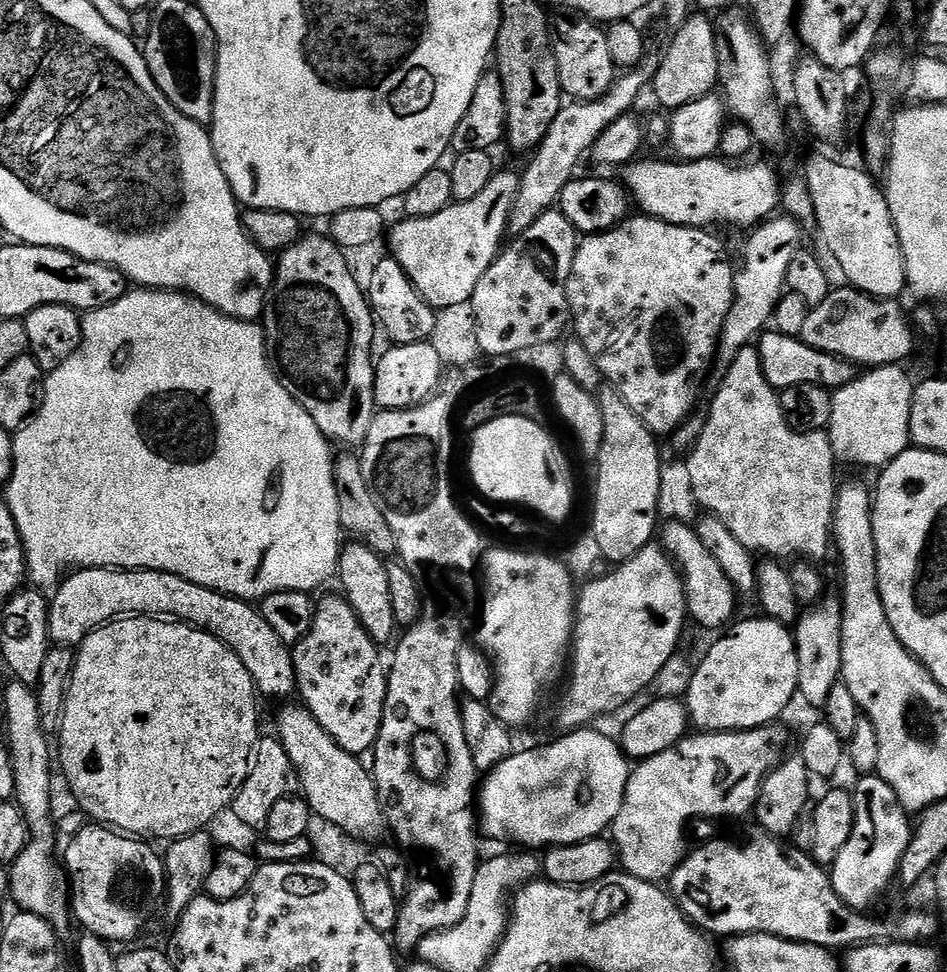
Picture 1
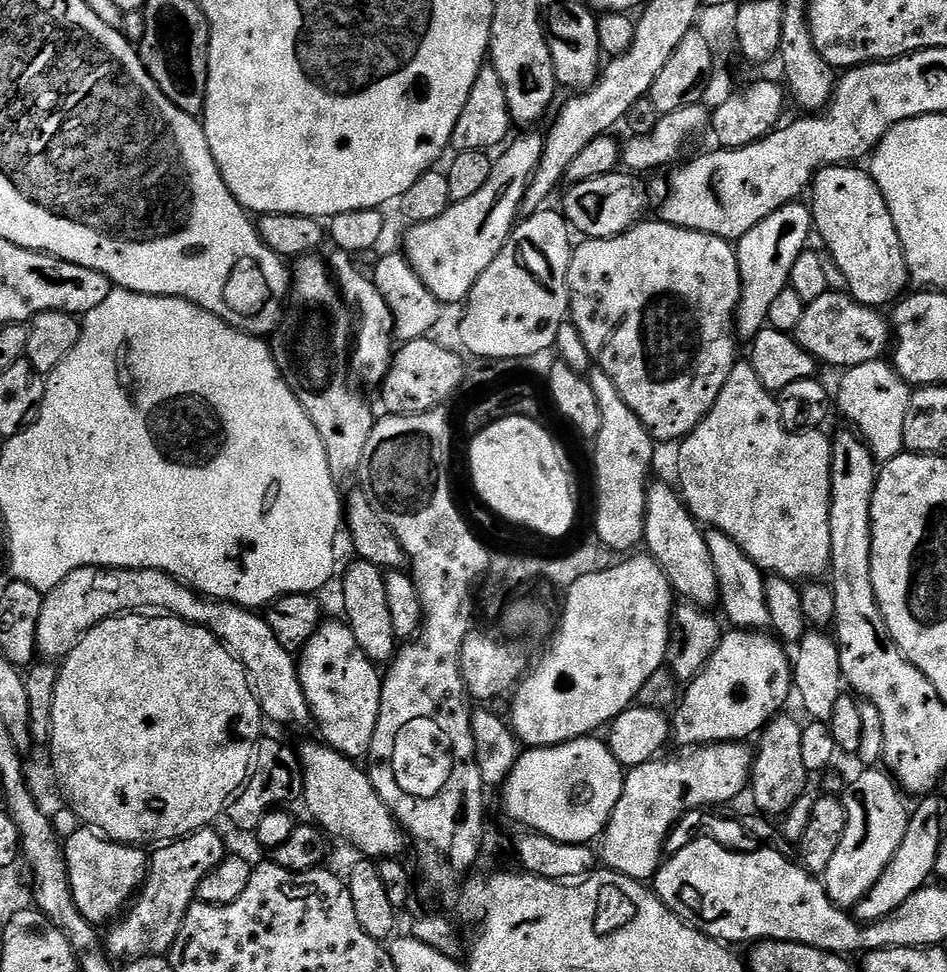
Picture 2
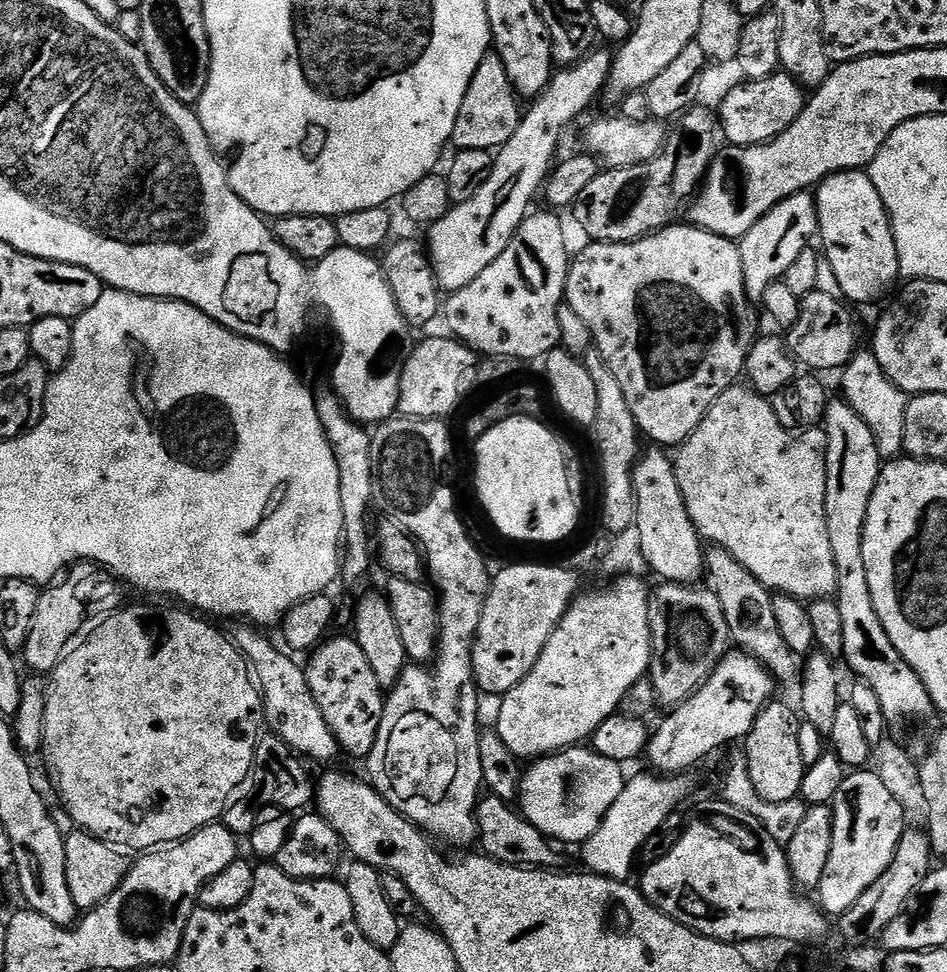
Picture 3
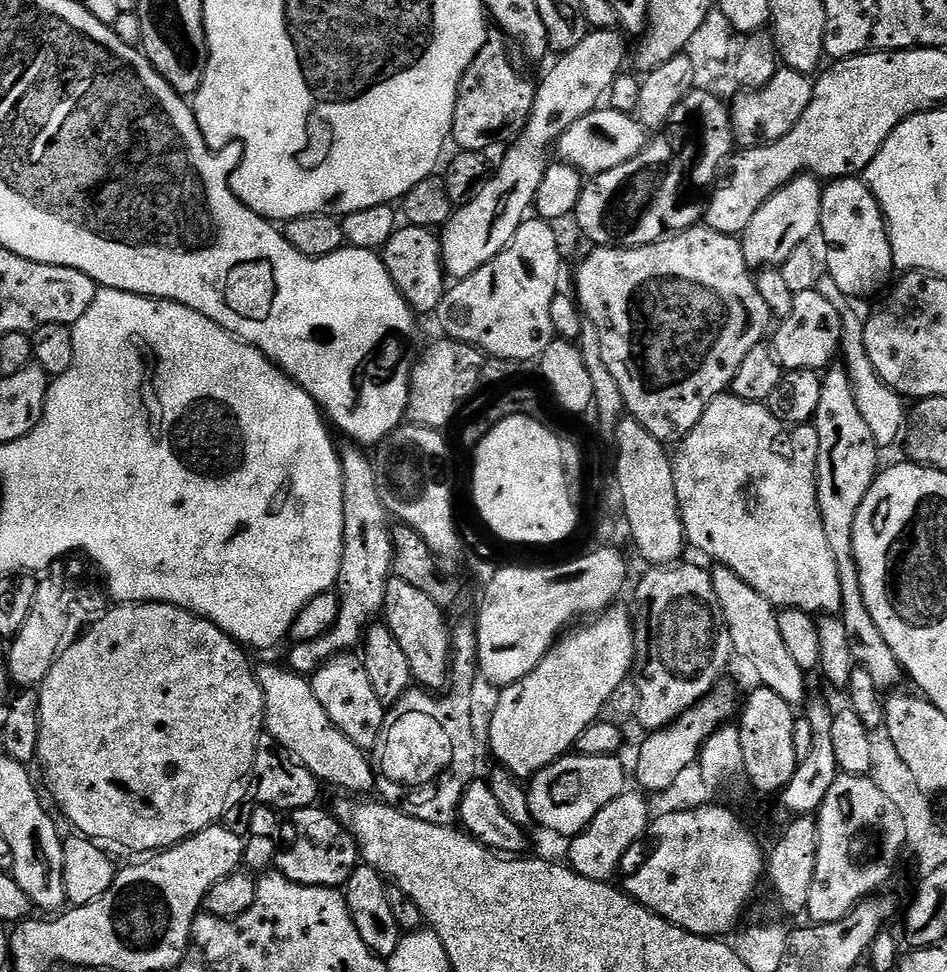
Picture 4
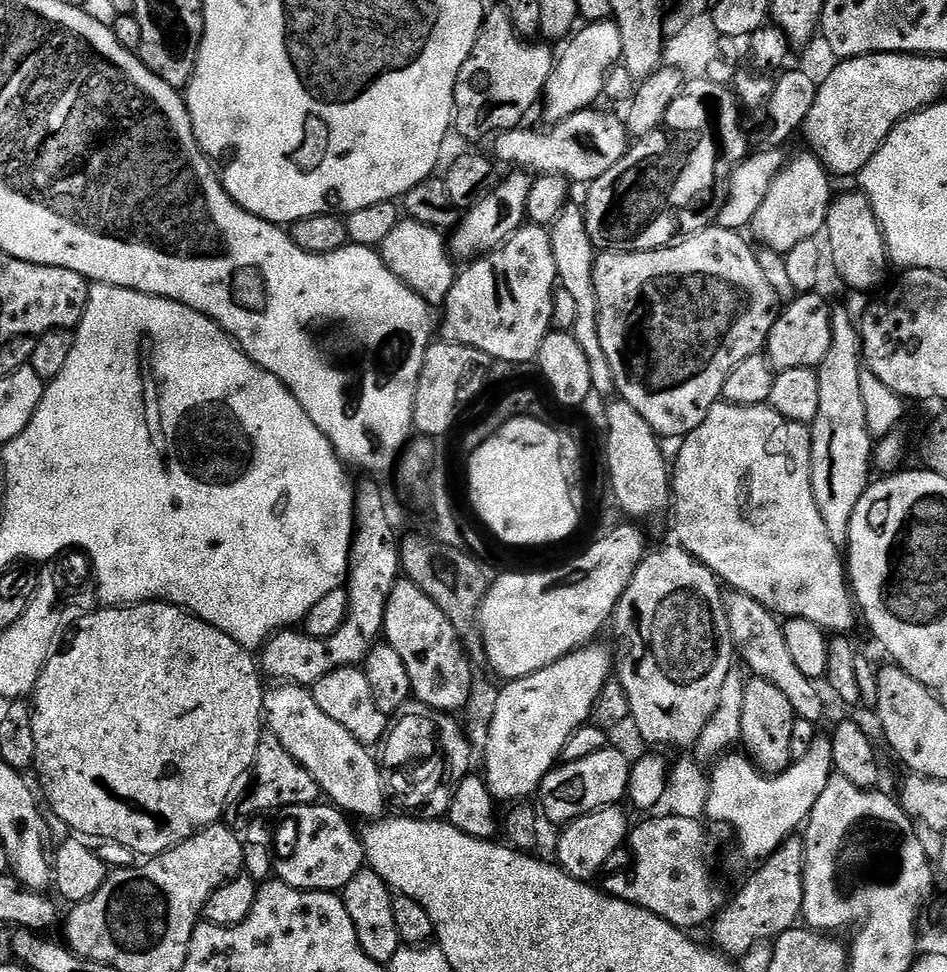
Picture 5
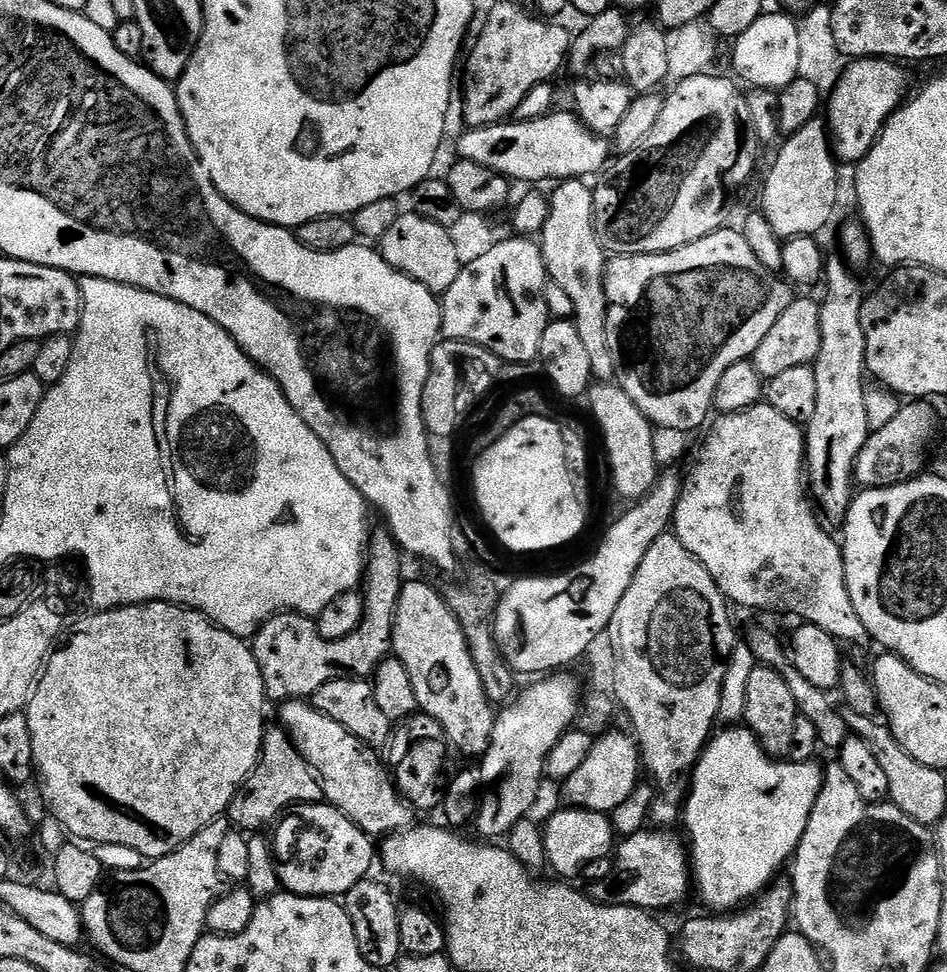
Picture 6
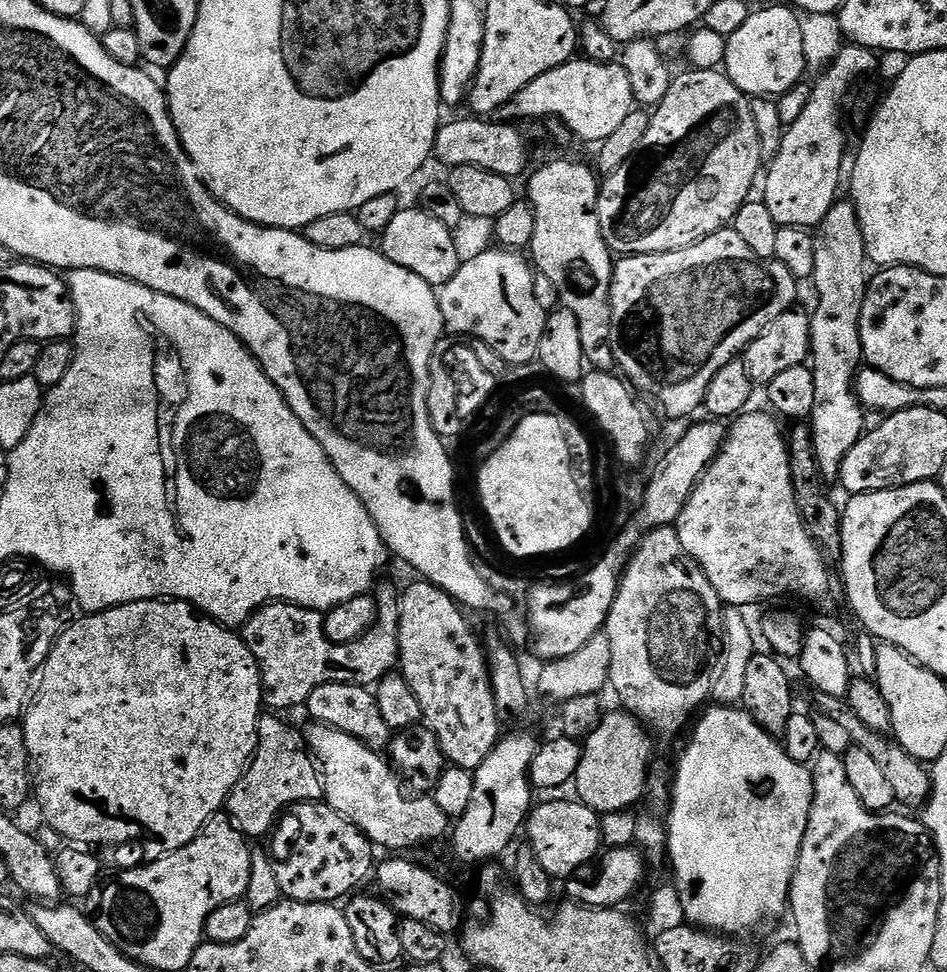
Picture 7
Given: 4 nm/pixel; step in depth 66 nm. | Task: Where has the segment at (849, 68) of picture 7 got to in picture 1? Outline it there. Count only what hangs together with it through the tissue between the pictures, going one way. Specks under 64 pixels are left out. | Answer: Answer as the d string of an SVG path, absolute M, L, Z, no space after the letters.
M776 214L763 221L759 226L751 229L748 241L744 244L744 265L737 267L734 272L734 283L732 286L732 305L726 314L726 322L720 331L720 339L716 345L714 357L715 367L727 370L734 362L734 358L743 348L749 347L769 327L776 310L776 304L786 291L786 270L790 270L790 258L801 251L800 235L802 229L793 216L787 214Z

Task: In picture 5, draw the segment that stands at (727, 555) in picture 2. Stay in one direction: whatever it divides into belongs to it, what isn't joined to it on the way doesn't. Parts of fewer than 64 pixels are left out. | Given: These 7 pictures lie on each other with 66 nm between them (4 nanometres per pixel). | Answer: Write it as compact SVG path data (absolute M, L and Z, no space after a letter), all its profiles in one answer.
M729 591L724 598L724 609L726 610L726 622L730 622L730 638L736 647L736 656L744 659L746 667L752 671L751 675L757 680L771 682L778 686L790 706L794 706L797 717L812 724L819 725L824 716L824 700L820 697L817 685L802 670L798 670L794 663L789 648L786 646L784 637L784 625L771 612L762 606L762 602L754 602L750 594Z

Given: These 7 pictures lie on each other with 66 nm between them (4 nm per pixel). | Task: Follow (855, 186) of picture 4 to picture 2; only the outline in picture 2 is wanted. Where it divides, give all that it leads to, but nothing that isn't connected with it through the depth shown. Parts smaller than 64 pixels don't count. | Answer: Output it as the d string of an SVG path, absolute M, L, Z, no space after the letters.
M828 165L816 172L810 185L813 227L842 270L852 299L868 307L882 308L901 297L910 277L901 240L882 192L872 176L858 168Z

